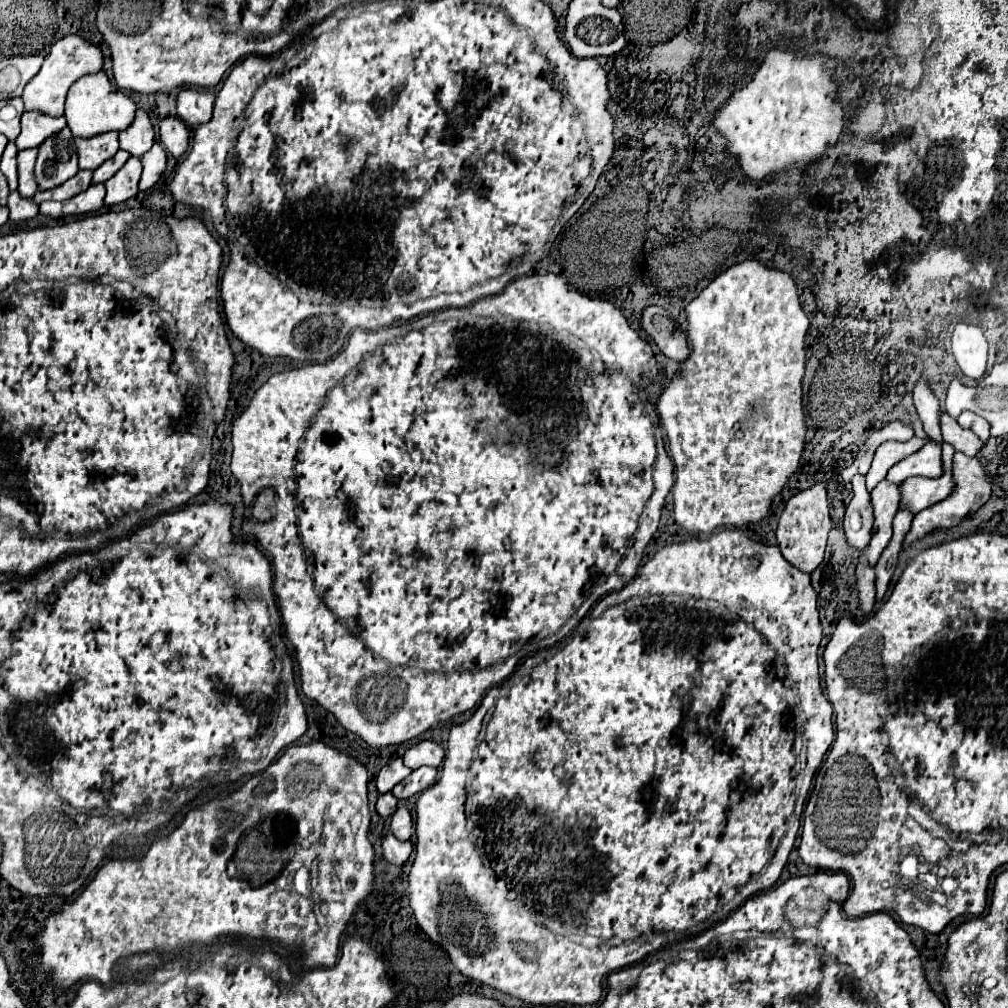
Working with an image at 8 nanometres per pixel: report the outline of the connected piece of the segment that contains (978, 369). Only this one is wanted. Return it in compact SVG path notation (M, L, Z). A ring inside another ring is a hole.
M958 323L952 333L952 353L960 371L970 379L980 379L986 371L988 343L982 329L970 323Z

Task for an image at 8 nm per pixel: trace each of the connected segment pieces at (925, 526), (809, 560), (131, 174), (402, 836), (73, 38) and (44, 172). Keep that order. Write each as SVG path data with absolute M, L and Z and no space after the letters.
M956 453L956 455L954 455L954 479L956 479L956 489L954 489L954 493L952 493L950 497L946 497L944 501L940 501L940 503L928 507L928 509L924 509L924 511L920 511L920 513L914 517L912 529L910 529L910 533L906 535L904 545L908 545L908 543L914 541L914 539L924 537L926 533L930 533L930 531L936 529L936 527L952 527L952 525L958 525L966 515L978 511L978 509L990 499L990 495L992 495L992 483L988 481L988 473L986 473L984 467L980 465L980 461L974 459L974 457L968 457L968 455L964 455L964 453Z
M816 483L814 487L788 499L786 509L780 515L780 523L776 531L778 547L788 563L792 563L796 569L804 573L812 573L822 563L830 529L832 529L832 519L828 515L826 489L824 489L824 483Z
M130 157L126 161L126 165L118 171L118 175L110 177L104 183L106 185L106 199L104 199L104 203L110 207L110 205L122 203L122 201L134 197L138 193L140 175L142 175L140 159L138 157Z
M398 807L396 813L392 815L392 823L390 823L392 833L400 839L400 841L408 841L414 835L414 823L410 817L410 811L406 807Z
M66 35L62 37L60 41L56 41L52 45L52 51L50 55L44 59L38 75L24 87L24 93L22 93L22 101L24 101L24 109L26 111L42 111L46 115L52 115L52 117L60 117L64 115L64 99L66 99L66 93L68 93L68 87L78 79L78 77L84 77L84 75L90 75L90 73L98 73L102 69L102 51L98 45L78 37L78 35Z
M68 127L48 137L38 147L36 181L38 187L54 189L78 173L78 151Z

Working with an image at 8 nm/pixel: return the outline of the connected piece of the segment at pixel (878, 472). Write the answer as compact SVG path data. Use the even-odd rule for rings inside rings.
M912 437L910 441L904 441L904 443L900 443L900 441L886 441L886 443L882 443L876 449L872 467L870 467L868 475L866 475L866 487L872 491L886 477L886 473L890 471L890 467L894 463L898 463L904 457L916 453L926 443L928 443L928 439L918 439L918 437Z

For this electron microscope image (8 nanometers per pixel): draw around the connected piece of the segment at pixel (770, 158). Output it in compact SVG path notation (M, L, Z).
M768 51L768 57L754 73L752 83L736 91L730 101L716 113L714 127L720 135L728 139L728 153L738 157L746 177L764 179L770 173L778 173L786 167L806 167L808 163L820 159L820 155L838 141L838 135L844 125L844 109L836 101L836 83L832 79L834 69L840 61L822 57L822 55L798 55L794 51Z

